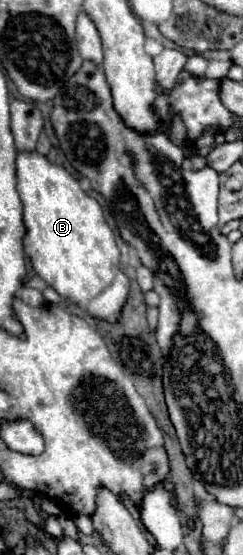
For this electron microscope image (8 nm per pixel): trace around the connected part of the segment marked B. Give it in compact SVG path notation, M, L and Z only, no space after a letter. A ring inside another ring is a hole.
M19 152L17 154L17 192L21 196L21 202L23 202L23 222L25 222L25 228L27 228L27 234L23 238L23 244L25 244L25 252L29 254L31 258L31 264L33 264L33 270L63 298L67 298L69 302L81 306L85 312L89 312L93 318L99 318L99 320L107 320L107 322L113 322L113 318L117 318L117 314L121 314L121 306L125 306L125 298L129 296L129 278L121 272L119 268L119 248L115 244L115 236L113 236L113 230L107 226L105 222L105 216L103 216L103 210L99 206L99 202L95 198L91 198L89 194L85 194L77 182L77 178L73 178L63 166L59 164L51 164L45 156L37 154L37 152Z

